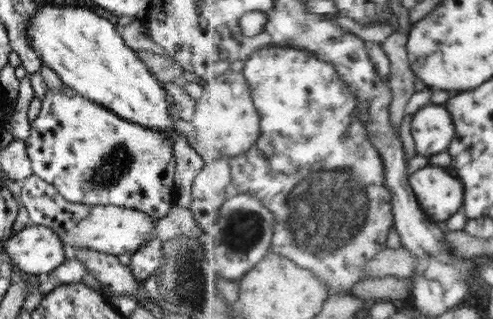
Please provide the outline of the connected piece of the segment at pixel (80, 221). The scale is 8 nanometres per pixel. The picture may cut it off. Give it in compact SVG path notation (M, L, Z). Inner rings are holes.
M34 174L20 183L20 203L28 213L28 224L42 225L56 233L62 247L73 257L76 249L90 249L108 255L122 255L136 252L140 246L155 237L154 220L136 209L109 206L85 206L65 201L54 189Z

